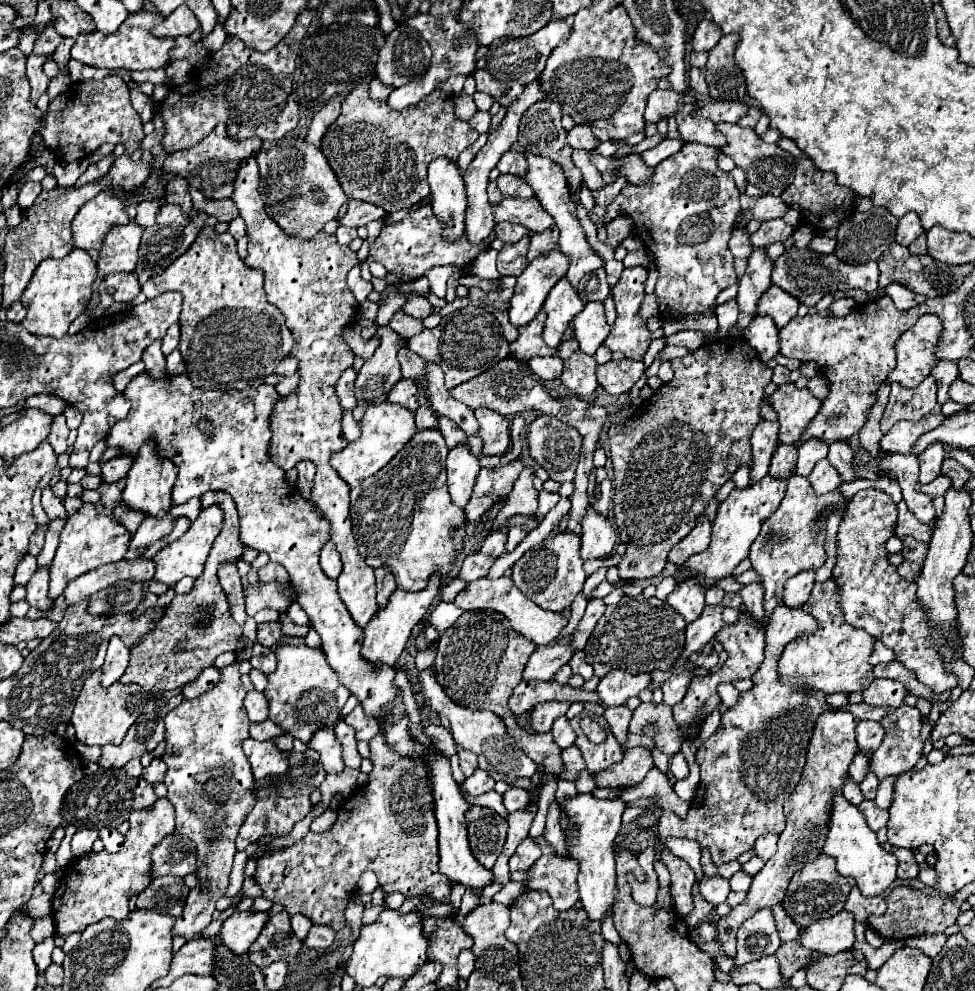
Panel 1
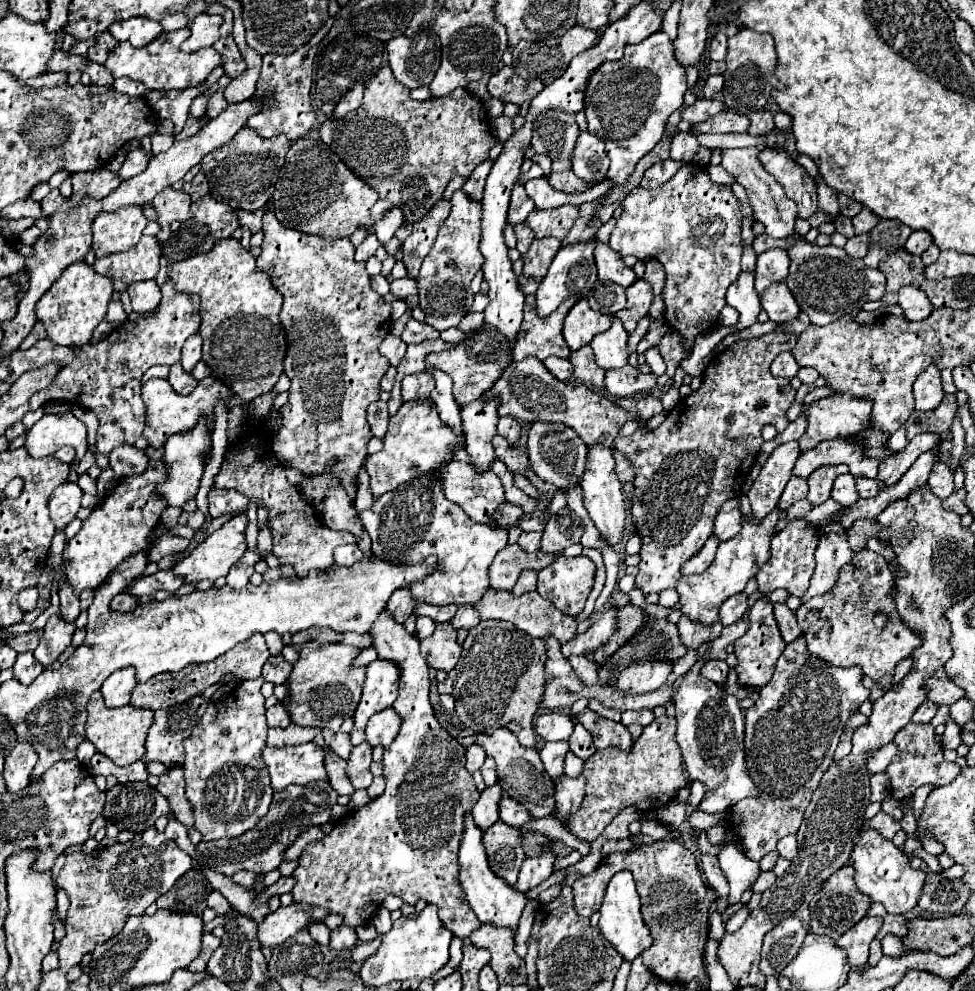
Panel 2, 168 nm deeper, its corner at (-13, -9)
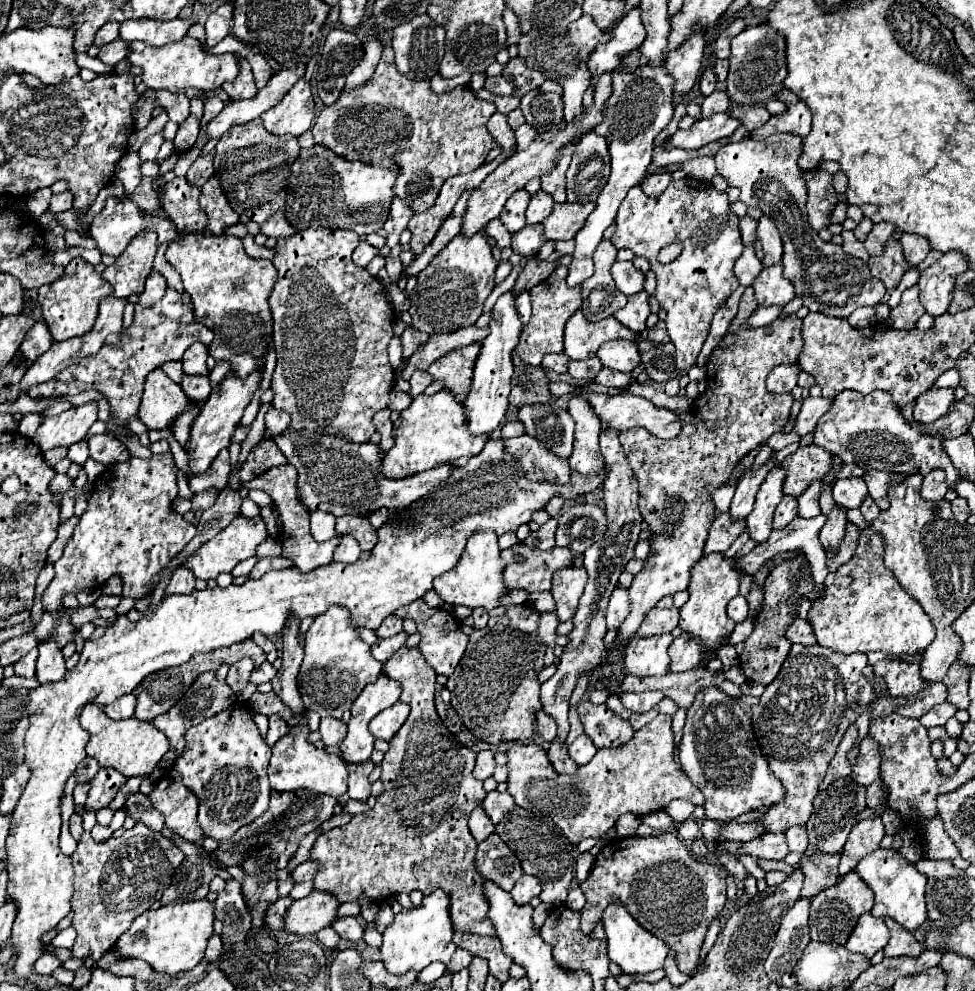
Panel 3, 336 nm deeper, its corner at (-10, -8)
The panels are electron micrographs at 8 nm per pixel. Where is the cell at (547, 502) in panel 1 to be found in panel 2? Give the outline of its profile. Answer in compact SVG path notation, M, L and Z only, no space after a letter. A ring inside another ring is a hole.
M565 506L559 510L557 516L553 516L543 532L541 540L541 552L563 552L565 548L577 544L583 536L583 524L575 518L573 510Z

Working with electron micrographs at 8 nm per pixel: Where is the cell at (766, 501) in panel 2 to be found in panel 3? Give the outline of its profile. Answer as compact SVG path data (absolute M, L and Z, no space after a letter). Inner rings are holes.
M776 465L774 469L770 469L766 473L766 479L762 481L756 501L754 501L754 509L752 513L746 517L746 525L750 531L750 537L758 543L766 541L768 535L772 533L772 517L774 517L774 509L782 499L782 485L786 479L786 469Z

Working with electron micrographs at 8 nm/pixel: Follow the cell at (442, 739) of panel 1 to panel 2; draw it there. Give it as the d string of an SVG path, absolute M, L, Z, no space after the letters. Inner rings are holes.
M473 744L473 746L469 746L467 748L467 752L465 752L465 756L467 756L467 770L473 774L475 770L481 770L481 764L485 762L485 758L487 758L487 754L485 754L485 750L479 746L479 744Z

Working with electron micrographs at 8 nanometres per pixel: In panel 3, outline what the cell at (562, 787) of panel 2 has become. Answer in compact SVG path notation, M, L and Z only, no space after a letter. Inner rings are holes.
M556 739L550 745L548 757L550 757L554 771L560 775L574 775L578 771L578 765L568 757L568 749L564 747L564 743L558 743Z

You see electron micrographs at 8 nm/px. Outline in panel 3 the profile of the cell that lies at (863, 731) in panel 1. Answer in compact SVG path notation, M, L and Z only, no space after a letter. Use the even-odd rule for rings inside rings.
M866 735L862 743L858 745L858 757L852 767L852 777L860 785L870 785L880 777L880 761L882 761L882 749L876 739Z

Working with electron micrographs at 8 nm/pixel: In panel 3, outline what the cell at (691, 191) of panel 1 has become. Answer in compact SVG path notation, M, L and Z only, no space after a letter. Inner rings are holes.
M694 177L672 181L660 197L648 197L640 185L632 187L616 215L612 243L616 249L632 249L648 259L656 273L656 299L666 311L666 329L676 347L676 367L688 371L710 331L710 323L720 305L738 289L734 263L742 255L738 217L732 213L728 195L700 183ZM670 243L680 243L682 253L672 263L660 263L658 251Z

